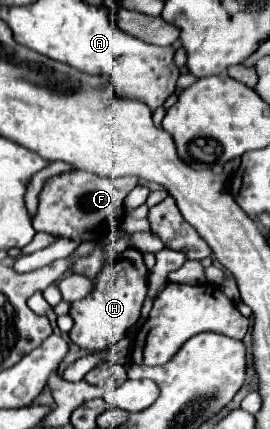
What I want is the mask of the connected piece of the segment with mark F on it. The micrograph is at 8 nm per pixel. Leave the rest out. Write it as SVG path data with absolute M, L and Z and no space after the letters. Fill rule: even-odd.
M70 170L58 176L52 176L44 182L42 192L38 194L38 214L34 216L34 230L48 232L58 238L70 238L74 242L100 240L120 228L124 218L124 198L138 184L138 178L102 178L90 172Z

